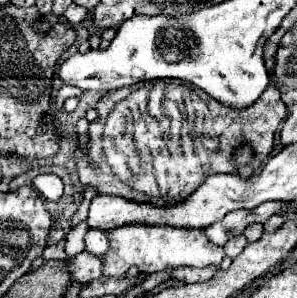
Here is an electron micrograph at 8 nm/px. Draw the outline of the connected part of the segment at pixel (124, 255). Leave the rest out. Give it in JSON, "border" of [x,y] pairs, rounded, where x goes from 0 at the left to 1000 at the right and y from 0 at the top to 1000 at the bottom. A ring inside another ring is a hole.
{"border":[[[428,752],[407,765],[380,765],[367,779],[374,832],[347,852],[347,919],[354,926],[421,926],[441,893],[461,893],[481,919],[515,919],[549,899],[596,899],[596,893],[650,893],[690,899],[704,886],[737,893],[758,846],[744,826],[704,819],[677,772],[630,772],[630,765],[582,765],[582,758],[502,758],[502,752]]]}

